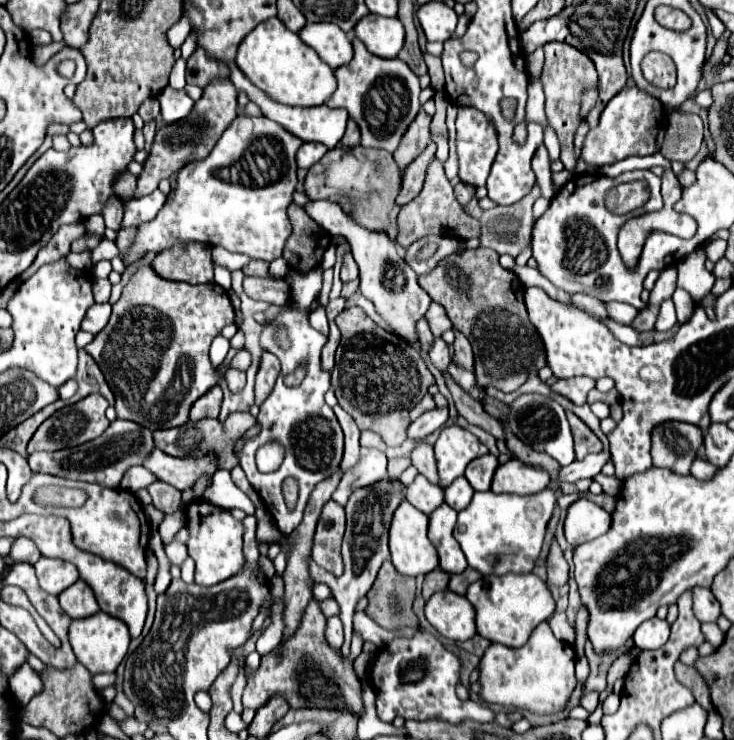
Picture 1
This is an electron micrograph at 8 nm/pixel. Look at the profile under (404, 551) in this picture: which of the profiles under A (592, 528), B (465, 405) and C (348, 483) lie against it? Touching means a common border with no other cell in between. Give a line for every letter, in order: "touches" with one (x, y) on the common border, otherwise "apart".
A: apart
B: apart
C: apart

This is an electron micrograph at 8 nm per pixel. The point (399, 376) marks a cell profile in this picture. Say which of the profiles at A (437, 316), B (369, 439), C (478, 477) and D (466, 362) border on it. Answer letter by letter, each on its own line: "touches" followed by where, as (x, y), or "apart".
A: apart
B: touches (377, 435)
C: apart
D: apart

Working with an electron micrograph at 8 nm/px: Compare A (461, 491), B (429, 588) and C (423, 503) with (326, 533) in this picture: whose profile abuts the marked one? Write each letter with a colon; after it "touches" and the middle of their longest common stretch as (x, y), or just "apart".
A: apart
B: apart
C: apart

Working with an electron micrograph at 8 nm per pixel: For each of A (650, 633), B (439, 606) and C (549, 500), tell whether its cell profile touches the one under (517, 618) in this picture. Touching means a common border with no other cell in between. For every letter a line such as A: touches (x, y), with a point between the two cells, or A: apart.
A: apart
B: touches (474, 612)
C: touches (508, 573)

